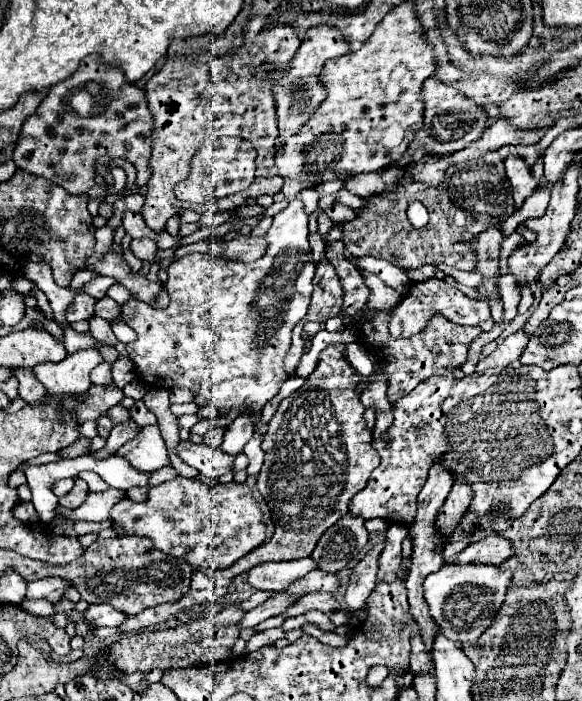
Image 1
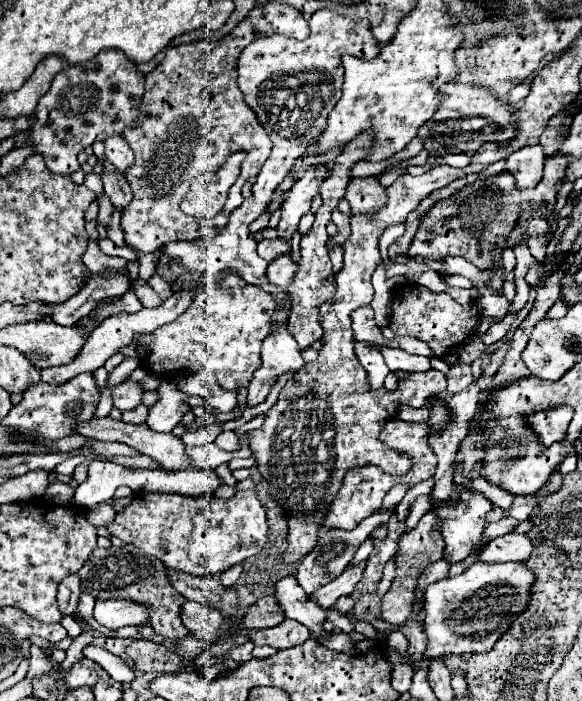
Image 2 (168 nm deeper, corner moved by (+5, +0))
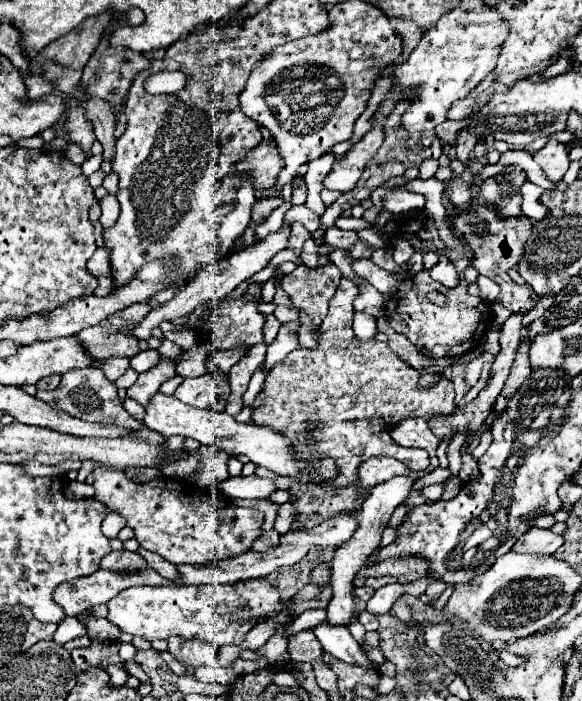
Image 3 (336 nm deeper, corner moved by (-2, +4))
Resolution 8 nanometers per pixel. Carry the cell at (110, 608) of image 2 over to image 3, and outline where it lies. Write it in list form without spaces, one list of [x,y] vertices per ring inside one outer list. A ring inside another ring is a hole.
[[[247,579],[247,581],[237,581],[233,585],[199,585],[199,587],[131,587],[125,589],[123,593],[115,595],[109,603],[109,615],[107,619],[117,625],[121,631],[129,635],[137,635],[147,639],[149,643],[155,639],[167,641],[169,637],[177,635],[185,641],[199,639],[205,643],[211,643],[213,647],[223,647],[223,645],[243,645],[245,635],[263,619],[269,619],[277,613],[283,611],[281,603],[281,593],[277,587],[273,587],[265,579]]]

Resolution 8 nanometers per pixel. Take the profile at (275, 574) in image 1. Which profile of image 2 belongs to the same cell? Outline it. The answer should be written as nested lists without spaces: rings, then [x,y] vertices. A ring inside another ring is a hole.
[[[286,575],[272,585],[274,585],[274,597],[276,597],[276,601],[278,601],[278,605],[286,617],[296,619],[302,625],[306,625],[314,637],[326,637],[328,635],[326,631],[322,631],[318,627],[326,619],[326,611],[320,609],[318,605],[312,605],[306,599],[304,589],[300,589],[294,575]]]

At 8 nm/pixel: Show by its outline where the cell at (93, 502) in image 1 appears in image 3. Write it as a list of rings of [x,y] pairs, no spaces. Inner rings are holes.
[[[109,513],[103,521],[103,533],[109,537],[109,539],[115,539],[117,533],[125,527],[125,519],[121,519],[117,513]]]

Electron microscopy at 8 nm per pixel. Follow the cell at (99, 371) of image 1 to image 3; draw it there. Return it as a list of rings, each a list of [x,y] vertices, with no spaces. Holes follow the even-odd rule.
[[[115,357],[115,359],[103,359],[101,365],[99,365],[99,369],[105,373],[105,377],[111,383],[115,383],[129,369],[129,359],[119,359],[119,357]]]

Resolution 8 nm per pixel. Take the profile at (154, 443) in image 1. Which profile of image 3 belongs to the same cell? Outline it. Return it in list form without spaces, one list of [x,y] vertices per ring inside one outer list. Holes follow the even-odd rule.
[[[205,373],[197,379],[185,379],[175,391],[175,397],[193,407],[207,409],[217,401],[217,397],[211,393],[211,387],[215,385],[217,385],[217,377],[213,373]]]

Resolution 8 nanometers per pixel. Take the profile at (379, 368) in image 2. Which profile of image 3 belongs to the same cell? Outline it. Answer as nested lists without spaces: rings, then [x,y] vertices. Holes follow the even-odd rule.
[[[355,311],[355,315],[353,315],[353,331],[363,341],[369,341],[369,339],[373,339],[373,335],[377,331],[377,323],[375,323],[375,319],[371,315]]]

